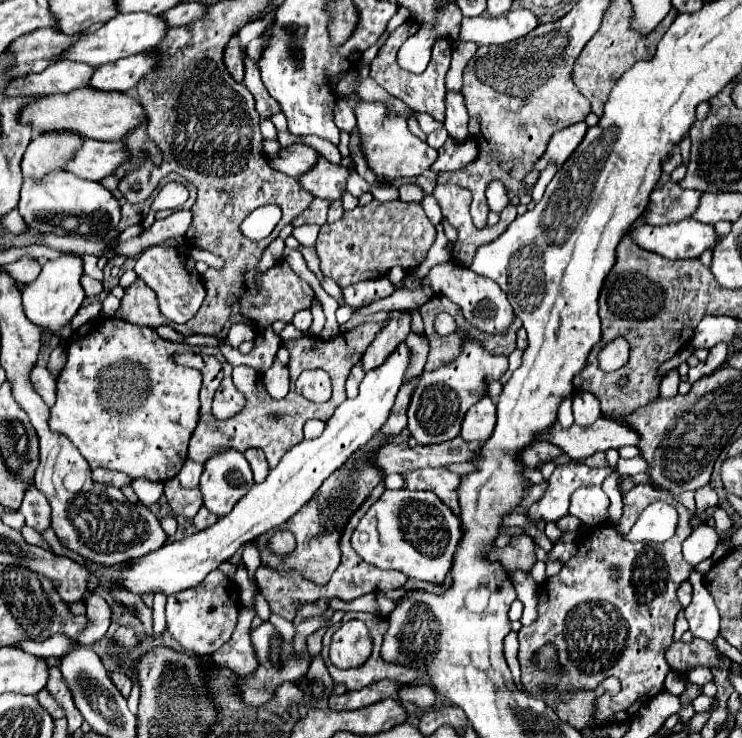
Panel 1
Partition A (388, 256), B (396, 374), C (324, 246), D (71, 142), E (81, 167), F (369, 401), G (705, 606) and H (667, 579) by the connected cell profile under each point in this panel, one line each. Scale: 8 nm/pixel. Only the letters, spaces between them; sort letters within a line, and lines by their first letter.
A C
B F
D
E
G
H

